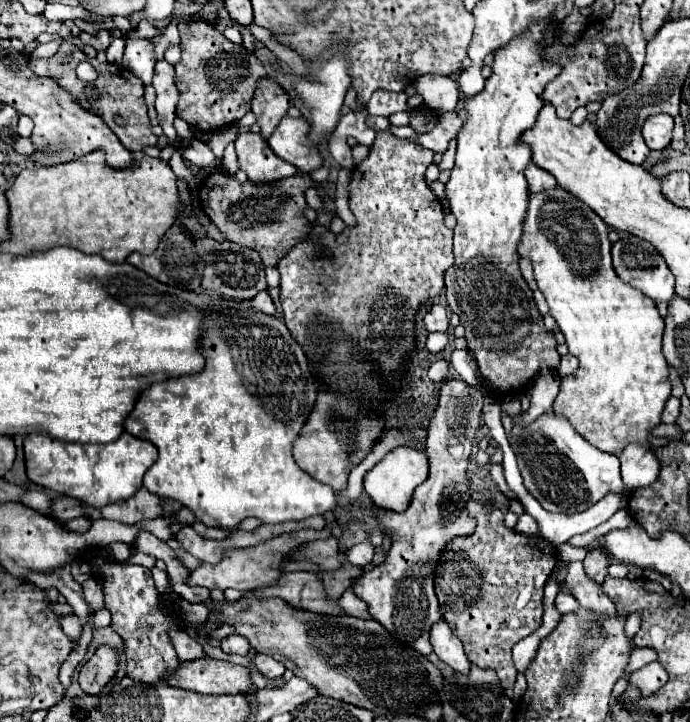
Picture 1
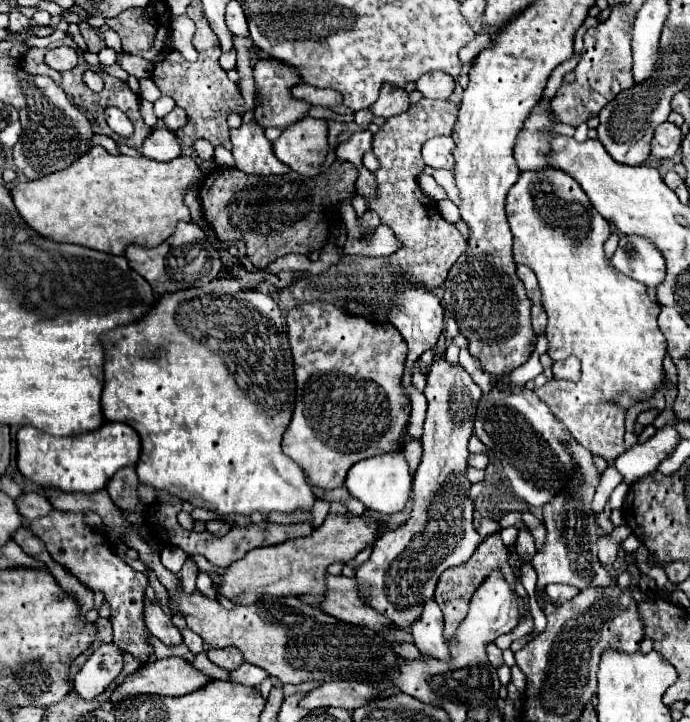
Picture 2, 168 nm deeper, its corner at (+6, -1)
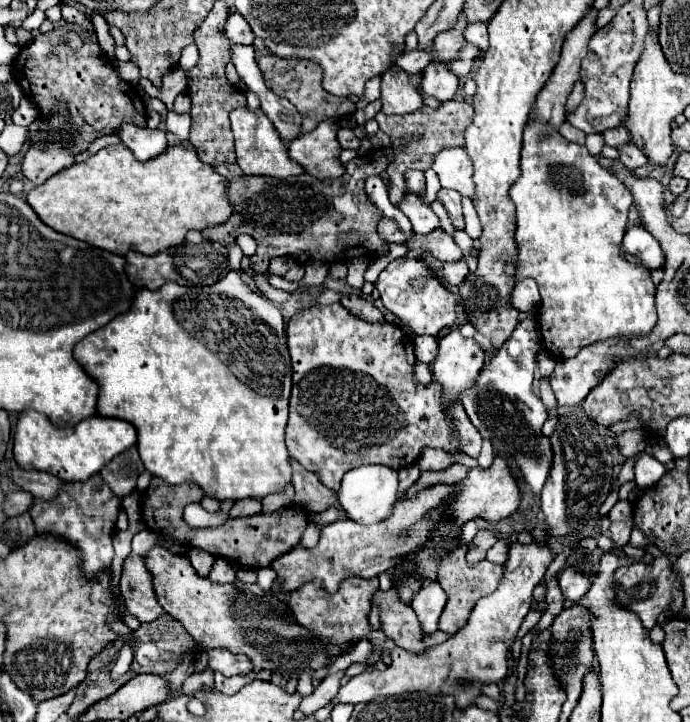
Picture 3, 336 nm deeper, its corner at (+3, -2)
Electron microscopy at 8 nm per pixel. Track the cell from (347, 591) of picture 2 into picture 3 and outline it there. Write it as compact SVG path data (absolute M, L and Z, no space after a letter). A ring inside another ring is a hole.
M395 589L375 591L371 597L371 605L379 607L381 629L397 647L411 653L425 651L425 647L421 645L423 631L419 627L417 615L409 605L399 603L399 595L395 595Z

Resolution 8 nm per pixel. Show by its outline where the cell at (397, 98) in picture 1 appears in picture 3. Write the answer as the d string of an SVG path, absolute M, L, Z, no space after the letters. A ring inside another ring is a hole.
M391 67L381 79L381 111L387 115L413 113L423 107L423 97L411 87L407 73L401 67Z

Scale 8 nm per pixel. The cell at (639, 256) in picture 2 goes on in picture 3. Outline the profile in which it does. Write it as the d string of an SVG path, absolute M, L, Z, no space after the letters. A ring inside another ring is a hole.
M633 225L625 231L623 251L633 257L639 257L641 265L649 271L661 269L665 263L665 255L663 255L659 241L639 225Z

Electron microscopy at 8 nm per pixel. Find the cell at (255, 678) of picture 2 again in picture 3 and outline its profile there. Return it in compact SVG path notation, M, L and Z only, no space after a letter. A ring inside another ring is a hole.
M253 671L249 675L241 675L241 677L225 677L221 673L215 673L215 689L223 691L225 695L237 693L241 687L245 687L251 681L255 681L255 673Z

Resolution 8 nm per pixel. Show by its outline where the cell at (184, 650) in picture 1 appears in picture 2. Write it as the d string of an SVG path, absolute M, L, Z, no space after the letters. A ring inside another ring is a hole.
M144 598L144 622L146 622L150 634L154 634L166 646L174 646L174 644L182 642L182 636L180 636L178 628L172 624L170 616L164 614L164 610L158 602L150 602L148 598Z

